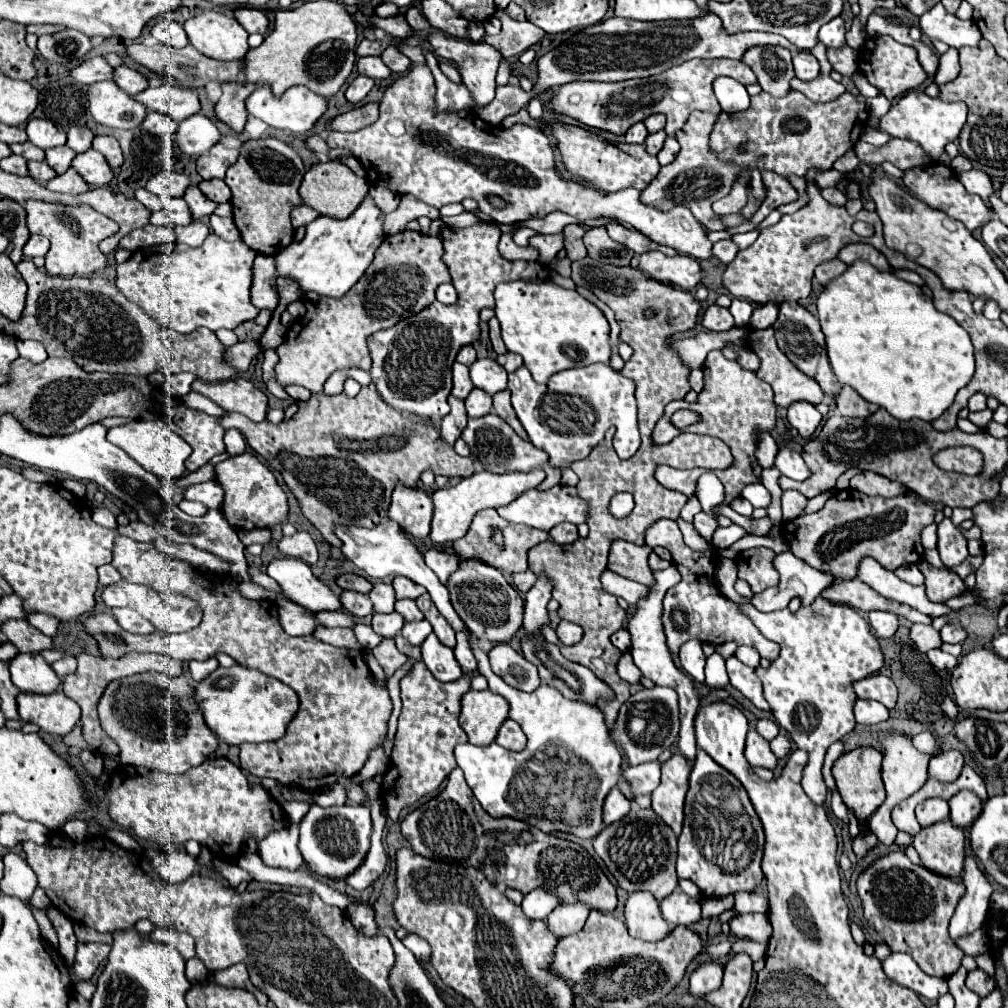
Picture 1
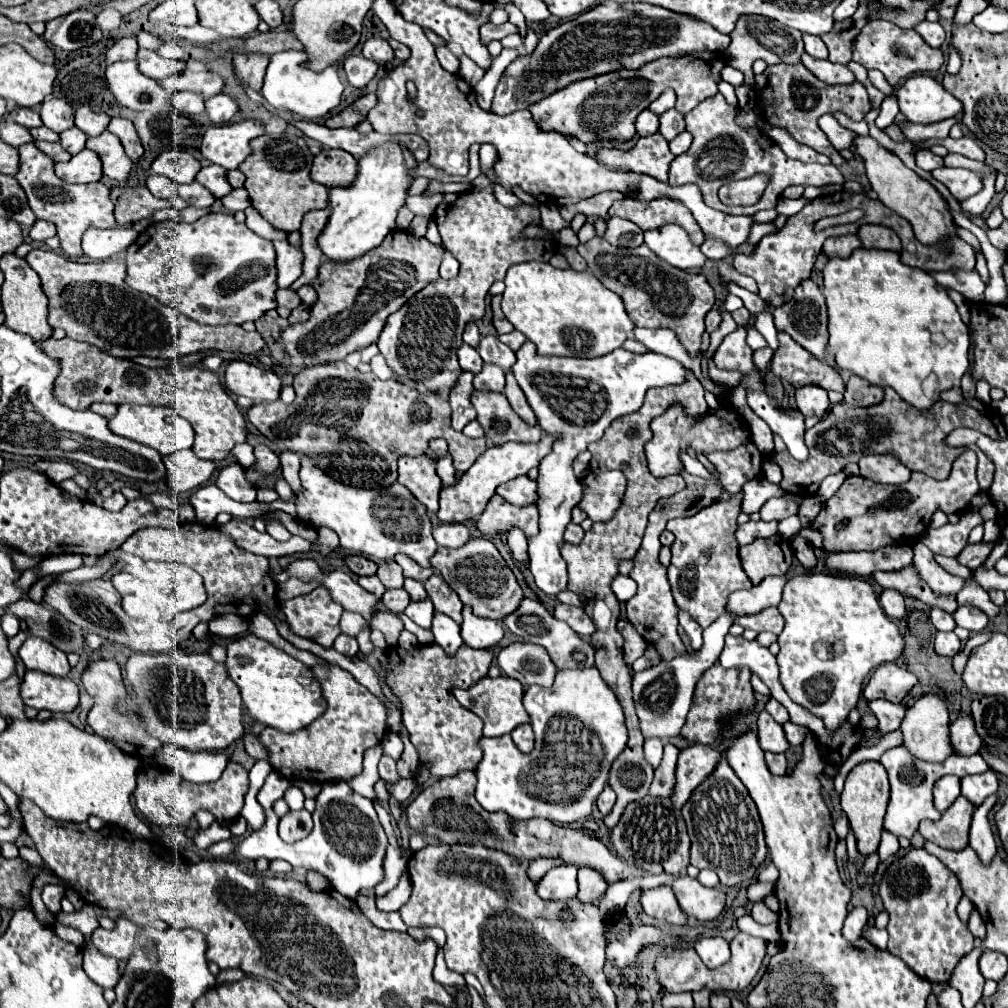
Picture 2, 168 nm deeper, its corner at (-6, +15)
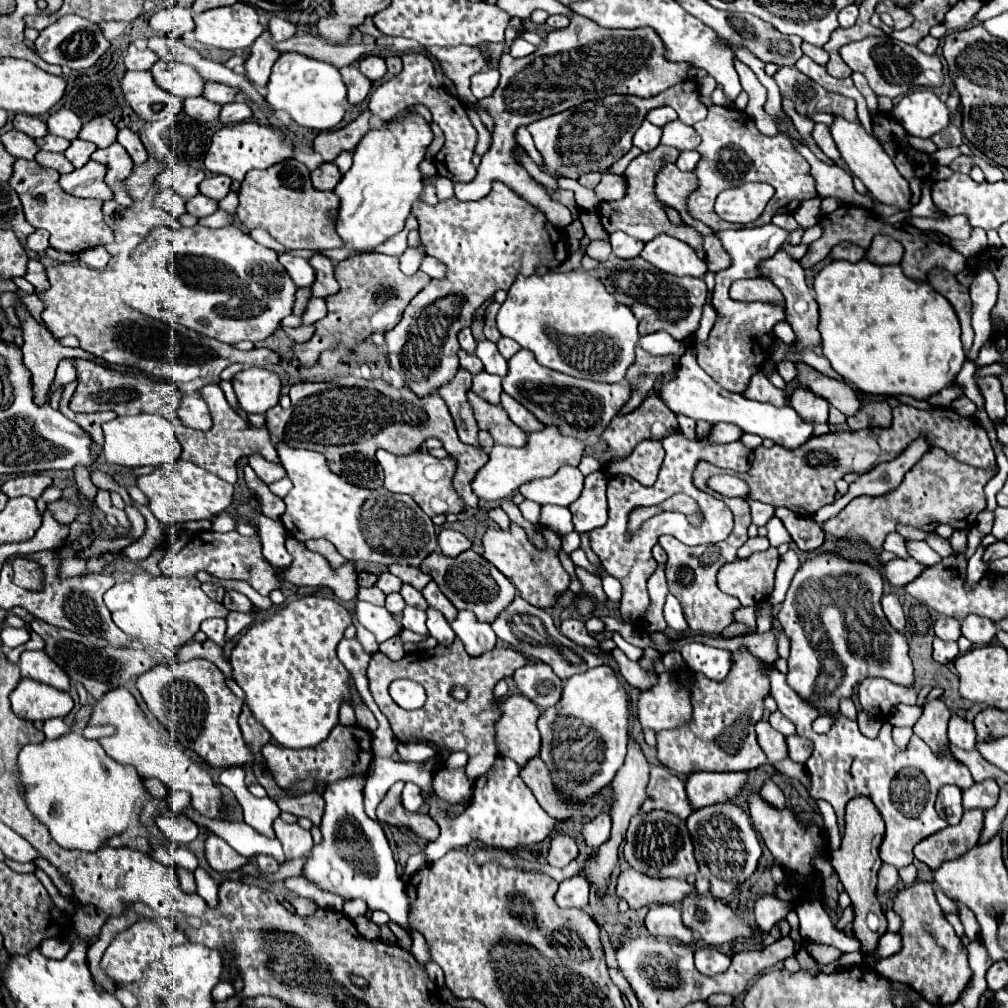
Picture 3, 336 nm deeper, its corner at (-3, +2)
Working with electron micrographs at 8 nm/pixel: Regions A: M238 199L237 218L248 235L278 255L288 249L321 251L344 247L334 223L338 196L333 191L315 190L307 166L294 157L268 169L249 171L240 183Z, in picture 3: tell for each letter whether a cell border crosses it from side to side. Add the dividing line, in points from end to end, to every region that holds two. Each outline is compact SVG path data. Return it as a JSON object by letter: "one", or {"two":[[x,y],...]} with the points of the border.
{"A":{"two":[[248,231],[253,228],[262,228],[287,249]]}}

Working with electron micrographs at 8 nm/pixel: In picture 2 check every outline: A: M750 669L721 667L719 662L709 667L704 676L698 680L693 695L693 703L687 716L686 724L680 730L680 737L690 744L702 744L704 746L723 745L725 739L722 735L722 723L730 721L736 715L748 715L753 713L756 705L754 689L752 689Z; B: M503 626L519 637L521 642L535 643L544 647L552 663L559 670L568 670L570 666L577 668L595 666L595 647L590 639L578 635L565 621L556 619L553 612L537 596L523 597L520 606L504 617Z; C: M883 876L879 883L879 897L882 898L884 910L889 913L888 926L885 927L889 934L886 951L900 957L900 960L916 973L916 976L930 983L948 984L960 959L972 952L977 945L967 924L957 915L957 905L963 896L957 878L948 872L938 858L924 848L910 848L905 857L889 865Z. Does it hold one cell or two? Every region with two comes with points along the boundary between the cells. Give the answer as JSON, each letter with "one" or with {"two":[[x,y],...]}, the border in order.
{"A":"one","B":"one","C":"one"}

